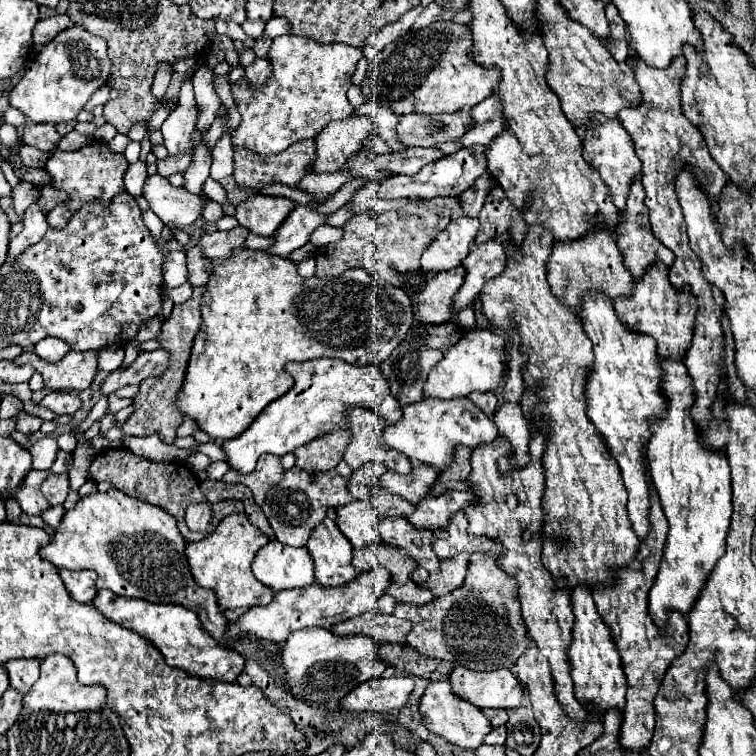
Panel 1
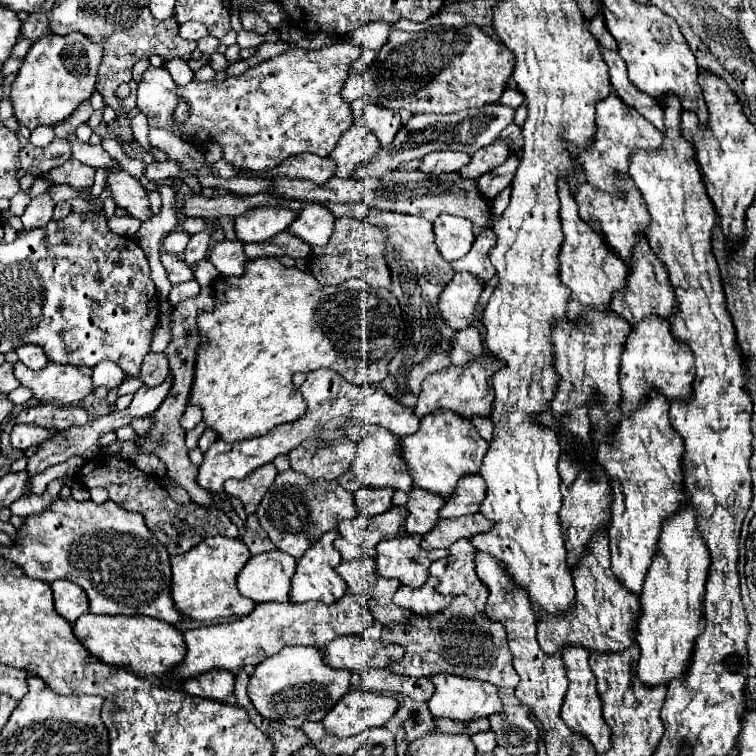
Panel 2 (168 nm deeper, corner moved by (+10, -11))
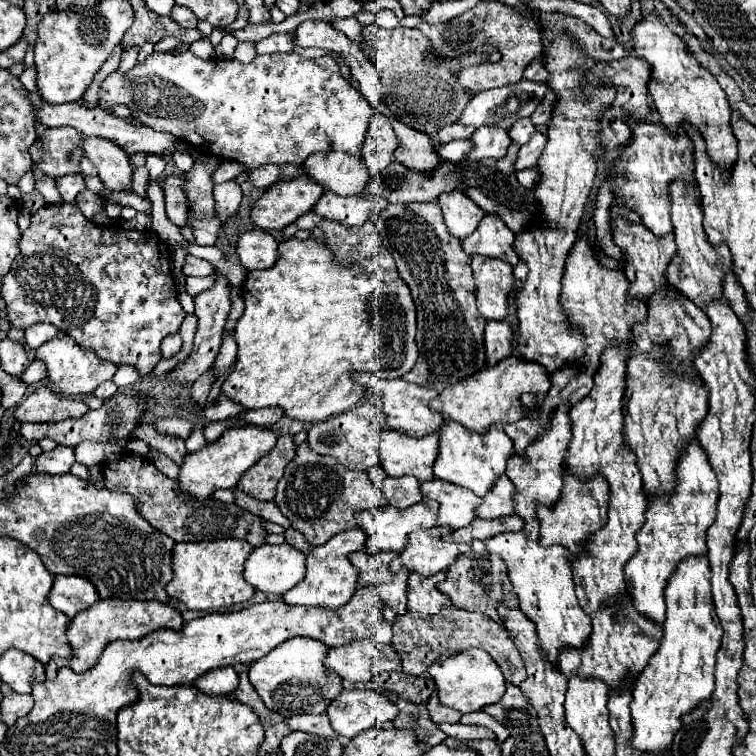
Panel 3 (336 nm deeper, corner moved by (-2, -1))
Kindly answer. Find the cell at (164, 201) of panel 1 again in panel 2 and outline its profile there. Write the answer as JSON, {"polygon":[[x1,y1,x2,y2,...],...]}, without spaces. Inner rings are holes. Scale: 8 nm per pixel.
{"polygon":[[106,167,106,171,108,171,106,187,110,189,114,203,126,209,128,215,140,221,146,221,148,217,152,217,148,209,148,193,140,185,140,181,122,169]]}

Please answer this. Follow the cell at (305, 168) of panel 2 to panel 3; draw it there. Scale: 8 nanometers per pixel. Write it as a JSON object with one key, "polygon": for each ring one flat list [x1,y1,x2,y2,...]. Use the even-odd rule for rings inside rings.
{"polygon":[[340,151,314,153,306,161,306,169,320,185,326,185,326,189,344,197,360,193,370,179,362,157]]}

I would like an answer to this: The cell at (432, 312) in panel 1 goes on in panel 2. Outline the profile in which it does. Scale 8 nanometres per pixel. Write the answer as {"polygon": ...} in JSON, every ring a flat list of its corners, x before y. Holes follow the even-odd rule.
{"polygon":[[456,273,446,285,438,307,452,329,460,331,472,325,482,291,484,283,480,283,480,279,476,279,472,273]]}

